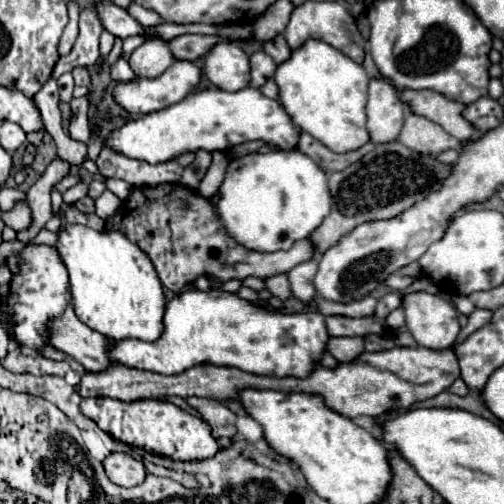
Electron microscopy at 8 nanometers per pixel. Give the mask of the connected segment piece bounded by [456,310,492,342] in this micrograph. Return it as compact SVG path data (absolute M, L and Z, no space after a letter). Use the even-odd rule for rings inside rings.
M474 310L474 312L468 316L468 326L462 328L462 332L460 332L460 336L458 336L456 342L464 340L464 336L468 336L468 334L472 334L476 328L484 326L490 318L492 318L492 310Z

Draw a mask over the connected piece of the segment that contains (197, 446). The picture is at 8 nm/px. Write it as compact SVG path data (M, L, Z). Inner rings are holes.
M96 396L96 398L82 398L80 410L112 438L132 446L140 446L152 454L168 456L172 460L204 460L204 458L212 458L220 450L208 422L184 412L172 402L152 400L152 398L122 402L106 396Z

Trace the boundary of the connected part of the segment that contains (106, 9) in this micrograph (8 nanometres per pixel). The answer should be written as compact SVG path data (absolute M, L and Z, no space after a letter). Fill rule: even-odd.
M102 2L102 4L96 4L96 10L100 12L104 28L122 40L130 36L146 34L146 28L138 20L134 20L124 8L116 8L110 2Z

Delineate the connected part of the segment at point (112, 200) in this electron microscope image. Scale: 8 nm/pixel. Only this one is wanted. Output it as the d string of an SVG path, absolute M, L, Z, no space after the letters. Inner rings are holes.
M104 190L104 194L96 200L96 214L102 220L108 220L108 218L112 218L118 212L120 206L122 206L122 200L114 192Z

